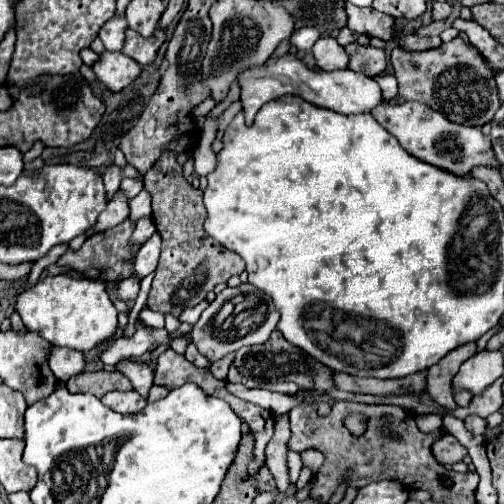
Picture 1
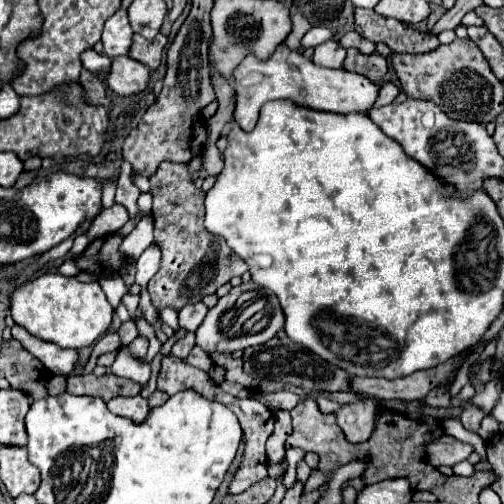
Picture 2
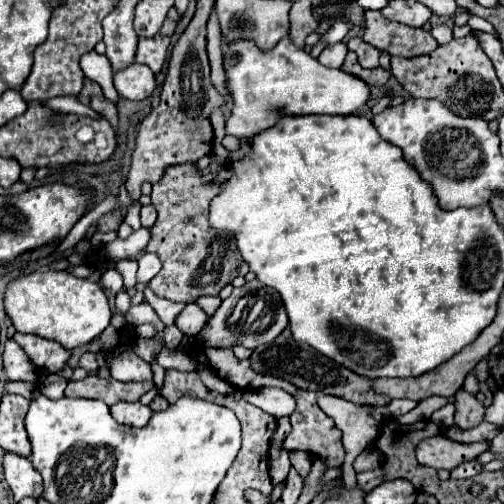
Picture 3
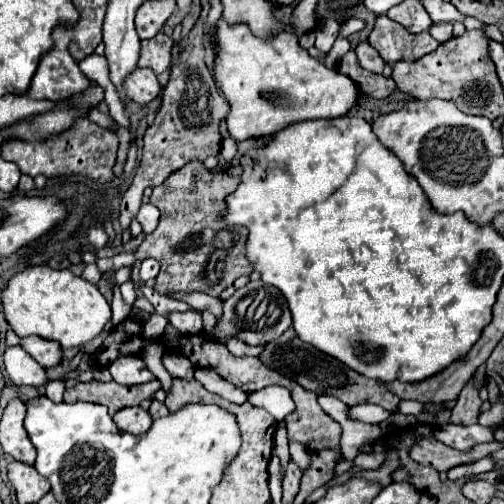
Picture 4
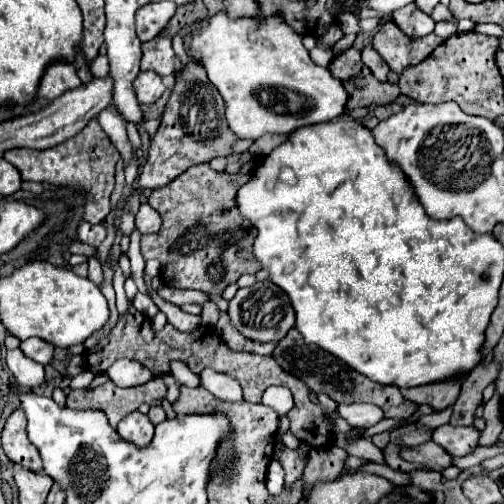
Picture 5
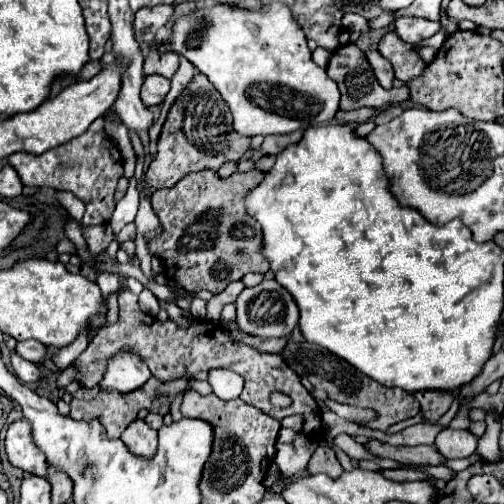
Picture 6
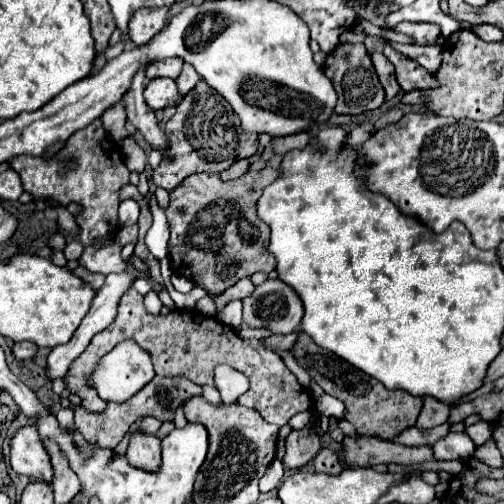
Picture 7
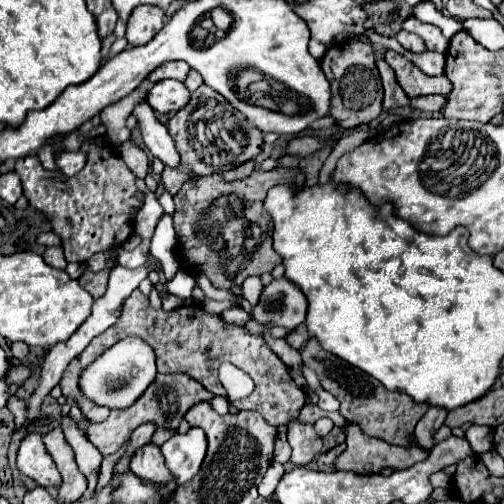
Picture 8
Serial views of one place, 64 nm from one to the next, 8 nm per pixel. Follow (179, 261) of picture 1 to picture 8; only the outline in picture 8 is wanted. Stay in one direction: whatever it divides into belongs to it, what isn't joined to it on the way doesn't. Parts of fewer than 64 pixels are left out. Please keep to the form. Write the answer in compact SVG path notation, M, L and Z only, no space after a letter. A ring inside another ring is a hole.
M256 168L248 178L236 182L226 182L220 174L198 178L194 184L186 182L174 196L174 226L178 232L178 250L196 250L196 274L206 274L216 288L224 290L230 290L234 284L242 284L248 276L272 272L274 266L282 262L282 258L272 248L272 218L268 216L268 212L264 212L264 196L272 186L288 184L300 190L304 188L304 182L306 174L300 168L276 168L270 172Z

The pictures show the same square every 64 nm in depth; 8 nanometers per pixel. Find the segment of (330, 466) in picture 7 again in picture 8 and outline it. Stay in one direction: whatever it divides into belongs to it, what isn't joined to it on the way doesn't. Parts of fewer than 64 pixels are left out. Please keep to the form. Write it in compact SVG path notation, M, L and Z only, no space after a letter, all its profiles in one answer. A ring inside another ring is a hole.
M338 444L338 446L334 446L332 450L328 450L328 452L322 452L320 456L318 456L318 470L322 470L322 472L332 472L334 470L334 460L340 456L340 452L344 452L344 448L346 448L346 444Z

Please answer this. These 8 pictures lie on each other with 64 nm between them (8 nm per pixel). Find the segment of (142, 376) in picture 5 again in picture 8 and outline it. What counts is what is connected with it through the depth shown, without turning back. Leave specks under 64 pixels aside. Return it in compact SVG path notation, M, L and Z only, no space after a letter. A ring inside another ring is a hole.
M128 336L100 354L80 376L80 392L96 406L108 406L110 410L130 408L144 390L156 378L156 354L150 344L144 344L140 336Z

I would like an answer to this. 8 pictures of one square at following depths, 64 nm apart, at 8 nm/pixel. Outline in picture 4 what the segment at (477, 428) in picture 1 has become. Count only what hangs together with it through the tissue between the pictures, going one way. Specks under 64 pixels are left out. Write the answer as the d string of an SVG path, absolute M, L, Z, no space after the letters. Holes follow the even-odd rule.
M470 380L462 388L462 392L460 392L460 396L452 408L452 414L450 414L452 424L470 426L470 424L478 422L478 414L480 414L480 406L482 406L480 388L482 386L478 386L478 382L474 382L474 380Z

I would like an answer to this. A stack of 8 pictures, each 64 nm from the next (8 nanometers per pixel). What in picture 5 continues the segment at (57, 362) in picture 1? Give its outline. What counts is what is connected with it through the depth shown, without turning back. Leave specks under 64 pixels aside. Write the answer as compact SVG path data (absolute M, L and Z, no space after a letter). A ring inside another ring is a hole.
M28 338L28 340L24 340L24 342L20 344L20 350L22 350L28 358L32 358L32 360L36 360L36 362L40 362L40 364L48 364L48 362L52 360L54 346L52 346L52 344L46 344L46 342L40 340L40 338Z

